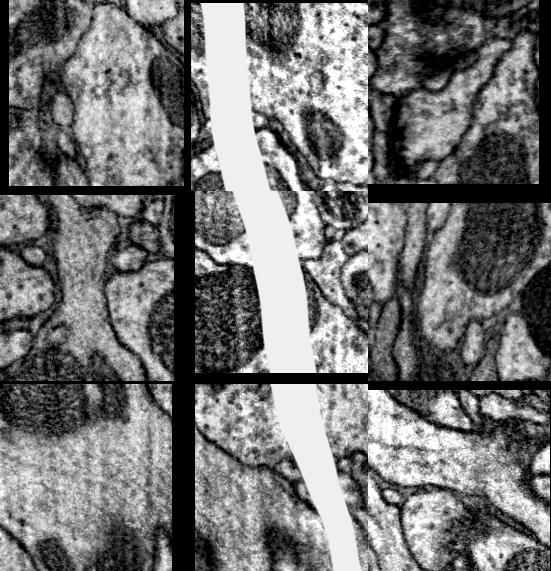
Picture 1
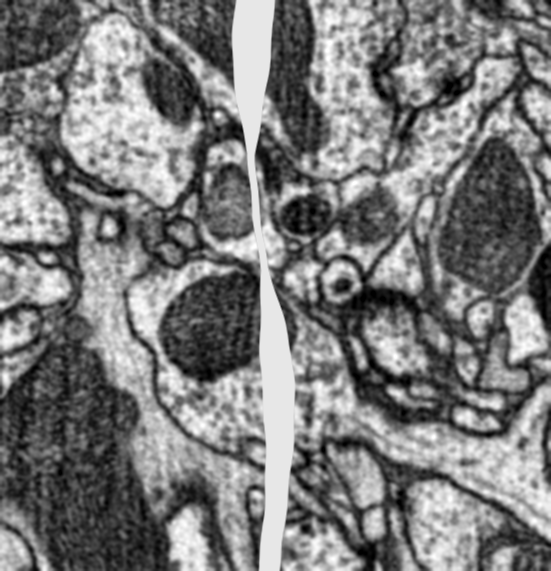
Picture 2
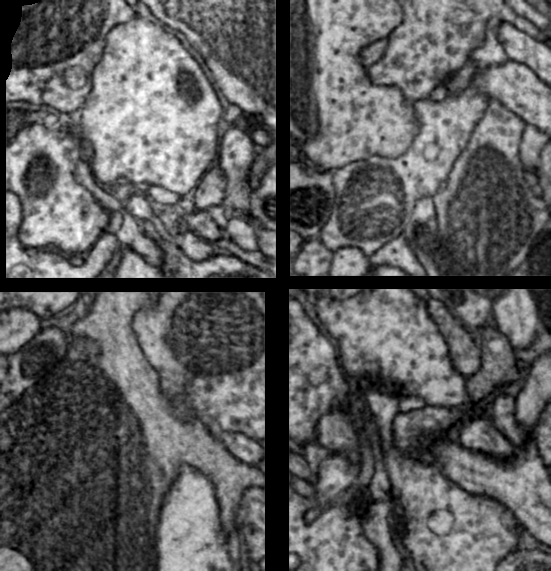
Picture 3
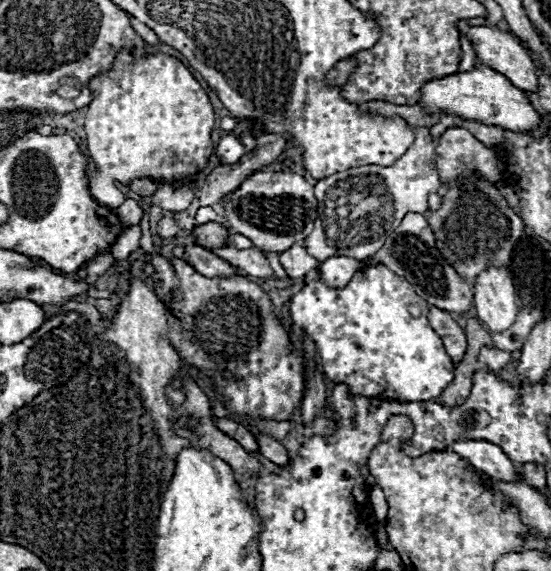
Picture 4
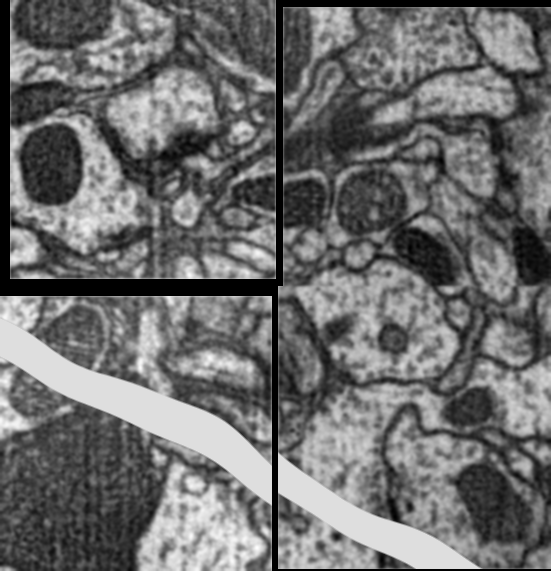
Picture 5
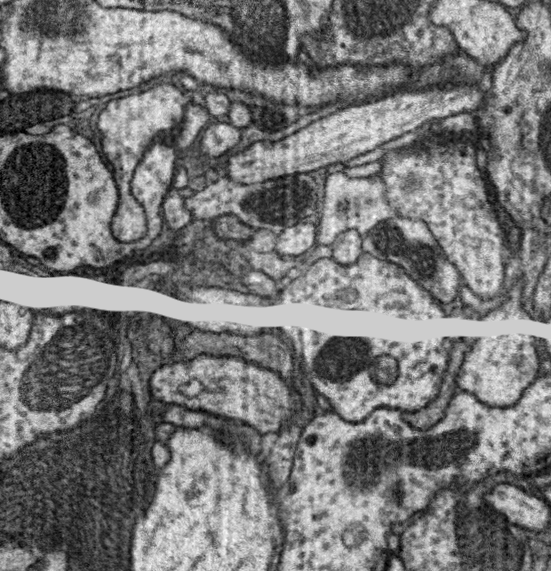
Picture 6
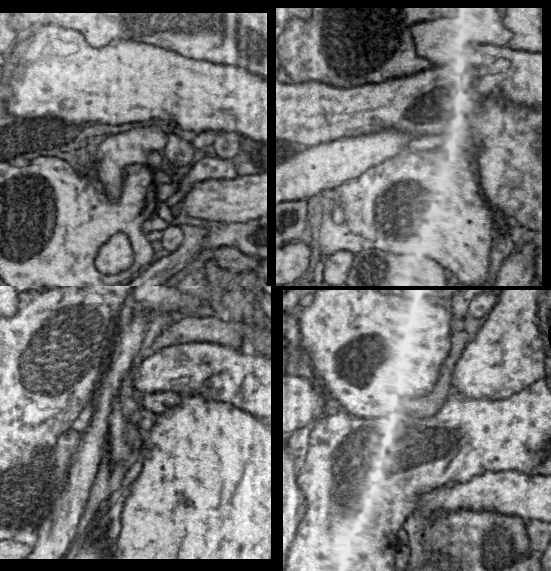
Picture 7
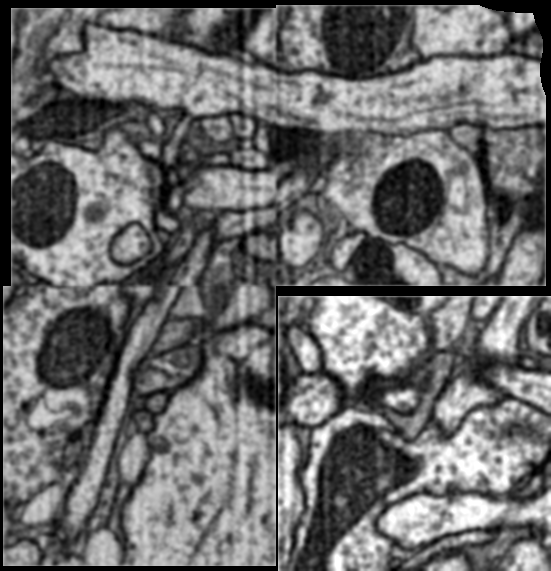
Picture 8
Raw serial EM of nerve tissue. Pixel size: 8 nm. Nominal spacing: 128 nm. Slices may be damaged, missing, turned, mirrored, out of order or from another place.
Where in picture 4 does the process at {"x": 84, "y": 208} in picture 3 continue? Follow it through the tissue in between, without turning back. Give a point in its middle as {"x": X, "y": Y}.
{"x": 43, "y": 178}

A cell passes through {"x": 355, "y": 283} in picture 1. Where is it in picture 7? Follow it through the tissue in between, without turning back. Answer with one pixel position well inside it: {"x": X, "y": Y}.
{"x": 336, "y": 269}

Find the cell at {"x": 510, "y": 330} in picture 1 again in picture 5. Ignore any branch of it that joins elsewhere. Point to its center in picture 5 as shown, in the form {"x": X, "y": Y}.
{"x": 495, "y": 269}

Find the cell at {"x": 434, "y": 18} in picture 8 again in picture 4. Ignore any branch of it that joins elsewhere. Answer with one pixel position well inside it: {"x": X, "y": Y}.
{"x": 500, "y": 51}

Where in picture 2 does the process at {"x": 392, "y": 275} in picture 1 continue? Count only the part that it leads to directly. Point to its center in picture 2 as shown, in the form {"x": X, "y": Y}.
{"x": 376, "y": 206}

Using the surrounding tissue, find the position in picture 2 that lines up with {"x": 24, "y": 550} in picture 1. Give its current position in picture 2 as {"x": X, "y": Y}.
{"x": 24, "y": 546}

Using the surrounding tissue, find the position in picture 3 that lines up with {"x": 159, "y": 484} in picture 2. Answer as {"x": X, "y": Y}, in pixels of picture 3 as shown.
{"x": 158, "y": 490}

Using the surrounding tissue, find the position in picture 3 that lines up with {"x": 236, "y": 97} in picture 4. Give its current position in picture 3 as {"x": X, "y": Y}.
{"x": 241, "y": 89}

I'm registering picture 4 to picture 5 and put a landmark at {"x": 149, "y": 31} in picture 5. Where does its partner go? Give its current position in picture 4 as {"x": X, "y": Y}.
{"x": 135, "y": 47}

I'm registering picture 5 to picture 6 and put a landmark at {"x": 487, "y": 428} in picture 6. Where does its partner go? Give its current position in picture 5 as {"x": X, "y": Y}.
{"x": 498, "y": 398}

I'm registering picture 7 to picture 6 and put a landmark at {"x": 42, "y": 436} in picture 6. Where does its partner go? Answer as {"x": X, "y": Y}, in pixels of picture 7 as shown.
{"x": 36, "y": 423}

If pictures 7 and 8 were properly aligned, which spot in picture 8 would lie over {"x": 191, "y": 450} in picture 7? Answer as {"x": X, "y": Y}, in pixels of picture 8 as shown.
{"x": 201, "y": 447}

